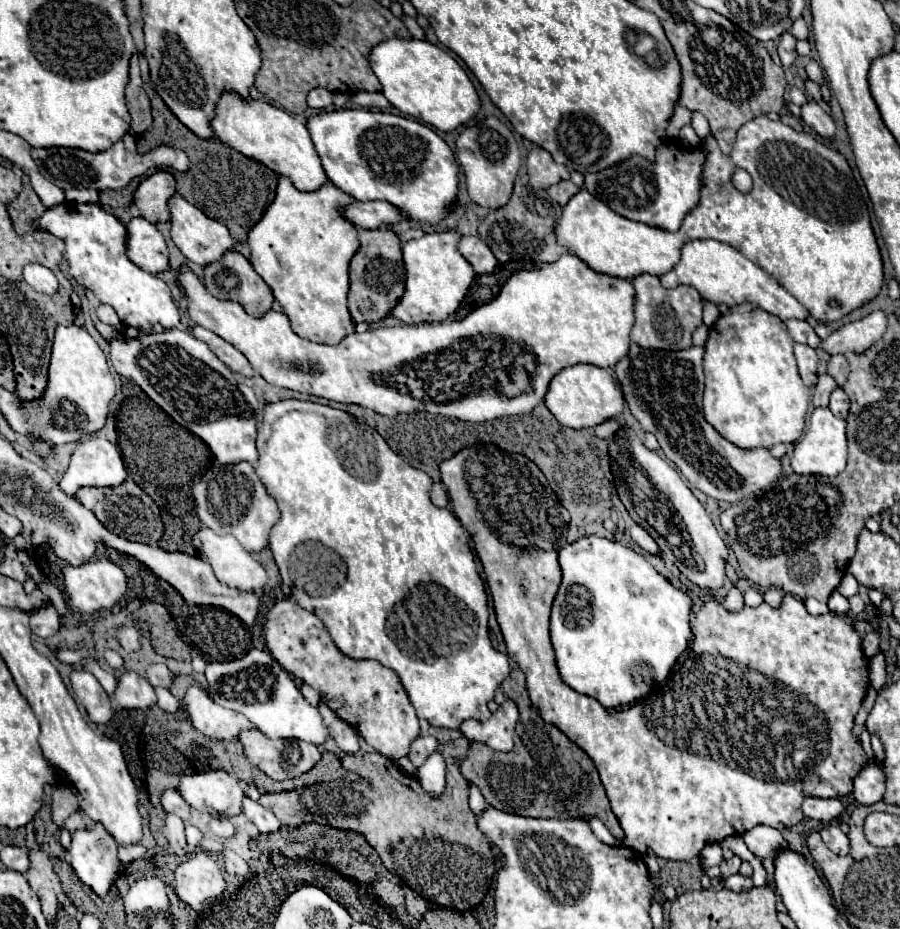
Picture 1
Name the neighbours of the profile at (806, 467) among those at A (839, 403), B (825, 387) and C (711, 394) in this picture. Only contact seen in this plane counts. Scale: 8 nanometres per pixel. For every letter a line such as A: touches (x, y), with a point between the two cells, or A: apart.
A: touches (835, 415)
B: touches (820, 407)
C: touches (805, 427)

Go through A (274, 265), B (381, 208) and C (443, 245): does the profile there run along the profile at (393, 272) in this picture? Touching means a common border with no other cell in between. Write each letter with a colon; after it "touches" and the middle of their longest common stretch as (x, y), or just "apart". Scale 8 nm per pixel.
A: touches (348, 278)
B: touches (372, 229)
C: touches (404, 278)

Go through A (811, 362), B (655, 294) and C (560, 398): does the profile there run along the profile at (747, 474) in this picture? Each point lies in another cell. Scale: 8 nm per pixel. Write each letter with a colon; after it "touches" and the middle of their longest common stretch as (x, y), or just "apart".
A: apart
B: touches (660, 349)
C: touches (619, 385)

